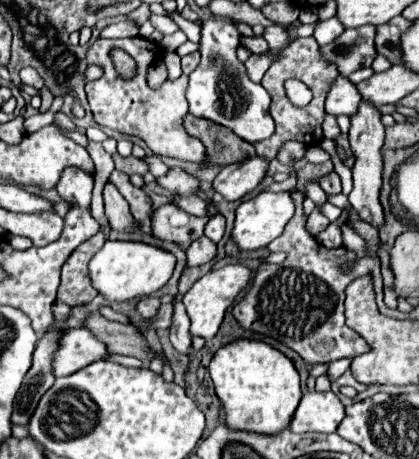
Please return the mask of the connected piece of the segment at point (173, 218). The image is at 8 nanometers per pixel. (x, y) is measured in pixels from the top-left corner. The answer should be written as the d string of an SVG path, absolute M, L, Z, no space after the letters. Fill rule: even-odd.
M164 204L154 210L152 214L152 234L180 244L182 248L188 248L188 244L196 238L202 236L204 224L208 222L210 216L214 216L218 210L214 206L208 206L208 216L196 218L192 214L182 212L174 204Z

